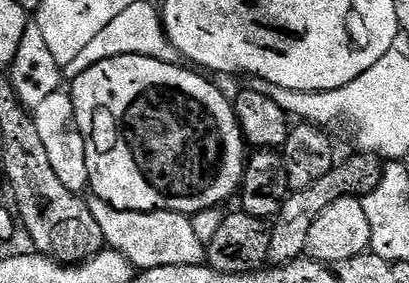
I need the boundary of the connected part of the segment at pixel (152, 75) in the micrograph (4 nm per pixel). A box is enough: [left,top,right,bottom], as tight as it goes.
[68,55,248,214]

